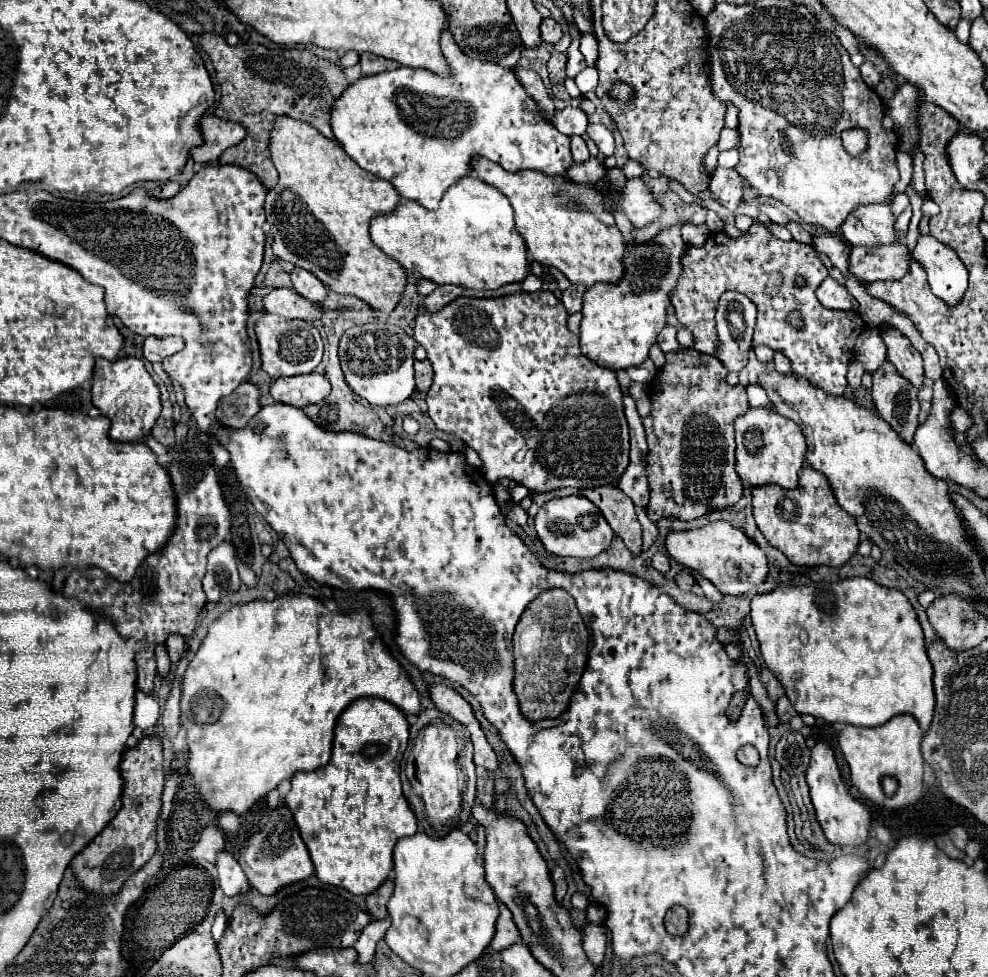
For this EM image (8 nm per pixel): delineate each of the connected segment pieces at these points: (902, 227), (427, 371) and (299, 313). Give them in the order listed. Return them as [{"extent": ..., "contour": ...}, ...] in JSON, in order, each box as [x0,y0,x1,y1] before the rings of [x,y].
[{"extent":[897,205,913,239],"contour":[[[911,205],[907,207],[907,209],[903,209],[903,213],[897,217],[897,231],[899,231],[899,239],[903,239],[905,235],[907,235],[907,227],[909,227],[909,221],[911,221],[911,215],[913,215],[913,211],[911,211]]]},{"extent":[415,361,433,393],"contour":[[[415,361],[415,381],[417,381],[417,391],[427,393],[433,381],[433,369],[431,363],[425,361]]]},{"extent":[263,289,323,321],"contour":[[[273,289],[263,297],[263,309],[285,319],[299,317],[305,321],[313,321],[323,315],[323,309],[319,309],[315,303],[309,303],[293,289]]]}]

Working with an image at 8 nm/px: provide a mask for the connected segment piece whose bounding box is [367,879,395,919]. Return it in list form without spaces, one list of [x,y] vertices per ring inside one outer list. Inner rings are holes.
[[[387,879],[385,883],[381,883],[381,887],[377,891],[373,891],[371,895],[367,895],[367,907],[369,907],[369,913],[375,917],[375,919],[385,919],[387,917],[387,901],[393,893],[393,879]]]

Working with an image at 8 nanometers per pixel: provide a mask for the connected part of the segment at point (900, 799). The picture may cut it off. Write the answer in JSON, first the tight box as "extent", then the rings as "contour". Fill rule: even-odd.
{"extent":[837,715,923,807],"contour":[[[897,715],[881,727],[853,727],[845,725],[839,731],[837,745],[851,769],[853,785],[873,803],[883,807],[907,807],[923,795],[923,757],[921,757],[921,739],[923,731],[911,715]],[[889,775],[897,779],[899,789],[887,797],[883,793],[883,777]]]}

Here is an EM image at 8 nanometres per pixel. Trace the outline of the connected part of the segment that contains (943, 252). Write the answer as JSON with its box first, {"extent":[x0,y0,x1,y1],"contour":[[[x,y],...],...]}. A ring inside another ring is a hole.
{"extent":[913,235,969,307],"contour":[[[919,235],[919,243],[913,249],[913,259],[923,265],[933,295],[949,307],[961,303],[969,275],[953,249],[939,243],[933,235]]]}

